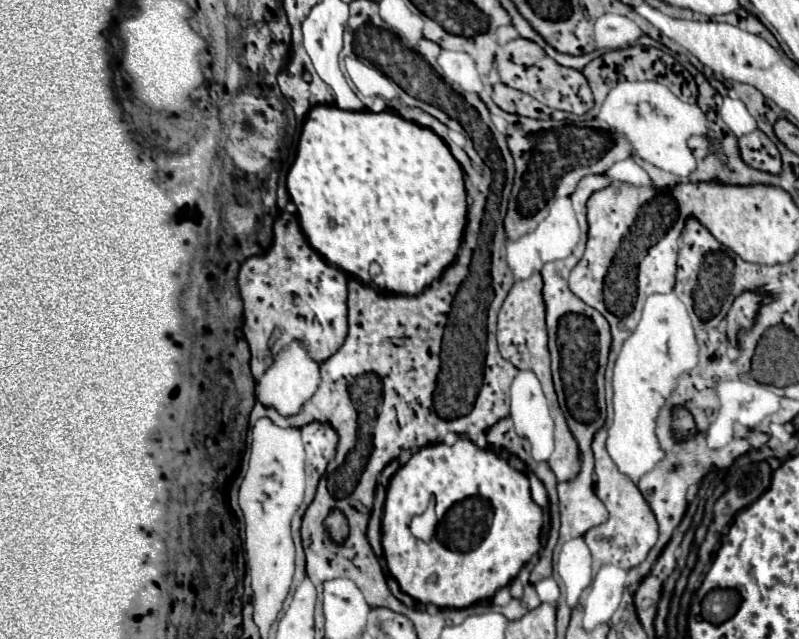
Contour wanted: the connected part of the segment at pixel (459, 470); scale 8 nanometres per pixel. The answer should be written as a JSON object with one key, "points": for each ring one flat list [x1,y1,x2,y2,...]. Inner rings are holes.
{"points":[[460,438,454,446,432,444,420,448,392,476,386,490,384,516,382,516,382,548,388,572,398,582,402,592,406,592,424,606,434,604,438,608,468,608,476,602,490,600,498,588,508,586,516,578,520,568,540,550,540,528,542,528,542,510,538,504,534,504,530,496,528,478,518,470,510,468,508,462,502,460,494,450,480,450,468,438],[430,496,436,498,436,508,440,510,440,516,438,516,436,536,426,544,422,540,418,542,412,536,408,524,416,514,422,514,426,510],[446,512,450,524,446,524,446,520,442,522],[476,532,480,536,480,544,474,544],[450,534,452,538,456,538,456,550,446,548,450,546]]}

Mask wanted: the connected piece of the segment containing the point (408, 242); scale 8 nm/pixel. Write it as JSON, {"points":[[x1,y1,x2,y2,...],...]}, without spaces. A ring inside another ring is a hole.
{"points":[[314,106,306,116,302,136,300,136,298,156,294,160,292,170,288,172,288,192,290,192,292,202,296,204,300,226,302,226,304,236,308,238,310,246,320,256,324,256,332,266,358,278,366,286,372,286,380,292,390,292,390,294,416,296,424,288,428,288,436,278,440,278,442,272,454,262,460,240,462,240,462,232,466,226,466,192,464,192,462,168,454,160,454,156,450,154,448,146,432,130,422,128,414,122,408,122,408,120,400,118,396,112,388,112,388,110,374,114,374,112,346,112,346,110,340,110,336,106],[372,262,376,262,380,266,380,274,374,278,370,276,370,264]]}

